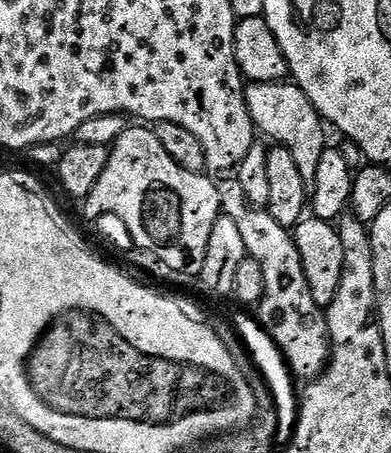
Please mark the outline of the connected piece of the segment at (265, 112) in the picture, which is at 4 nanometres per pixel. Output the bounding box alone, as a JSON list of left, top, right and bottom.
[245,81,327,188]

